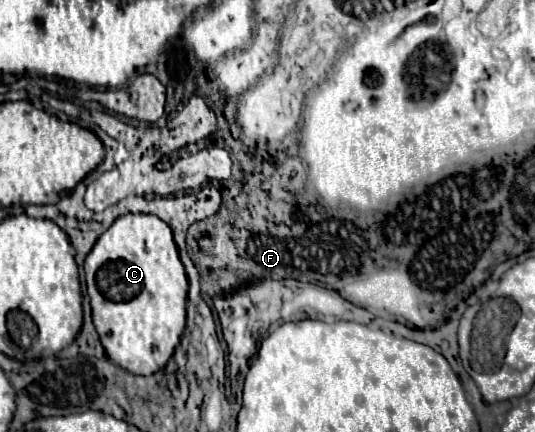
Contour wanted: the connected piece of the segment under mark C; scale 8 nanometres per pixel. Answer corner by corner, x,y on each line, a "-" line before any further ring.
122,215
84,261
92,319
106,355
136,375
154,375
172,357
186,329
188,277
170,227
156,215

